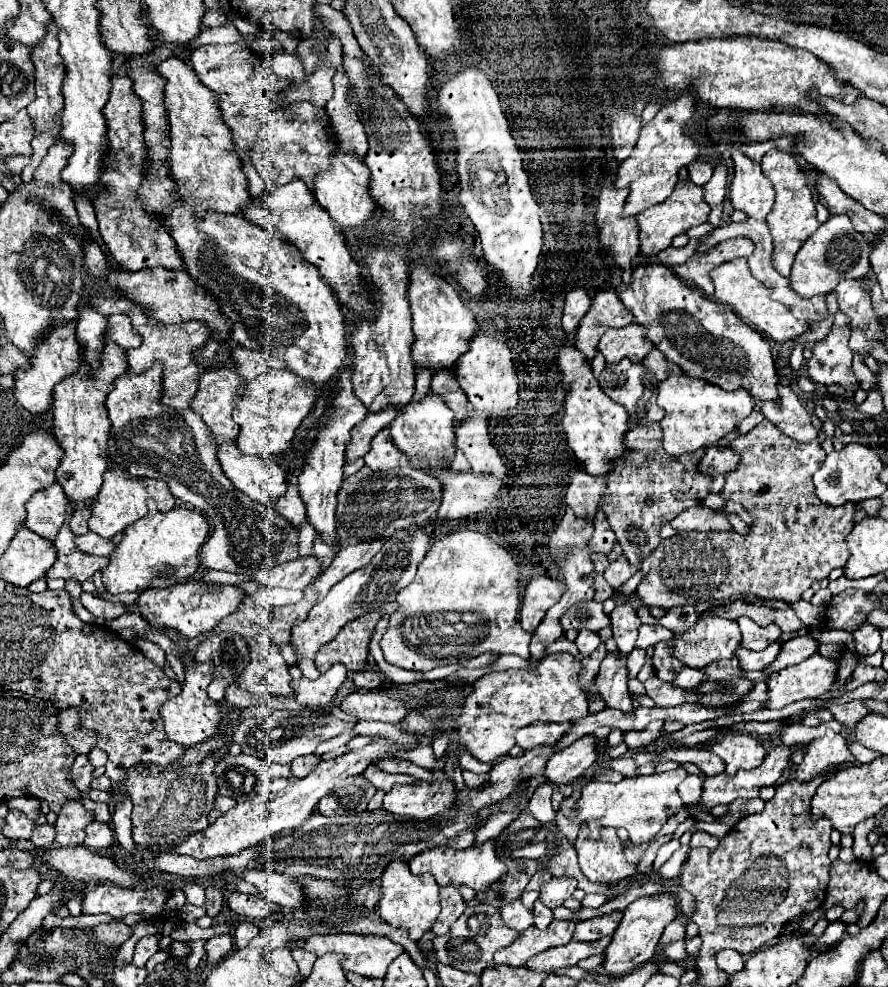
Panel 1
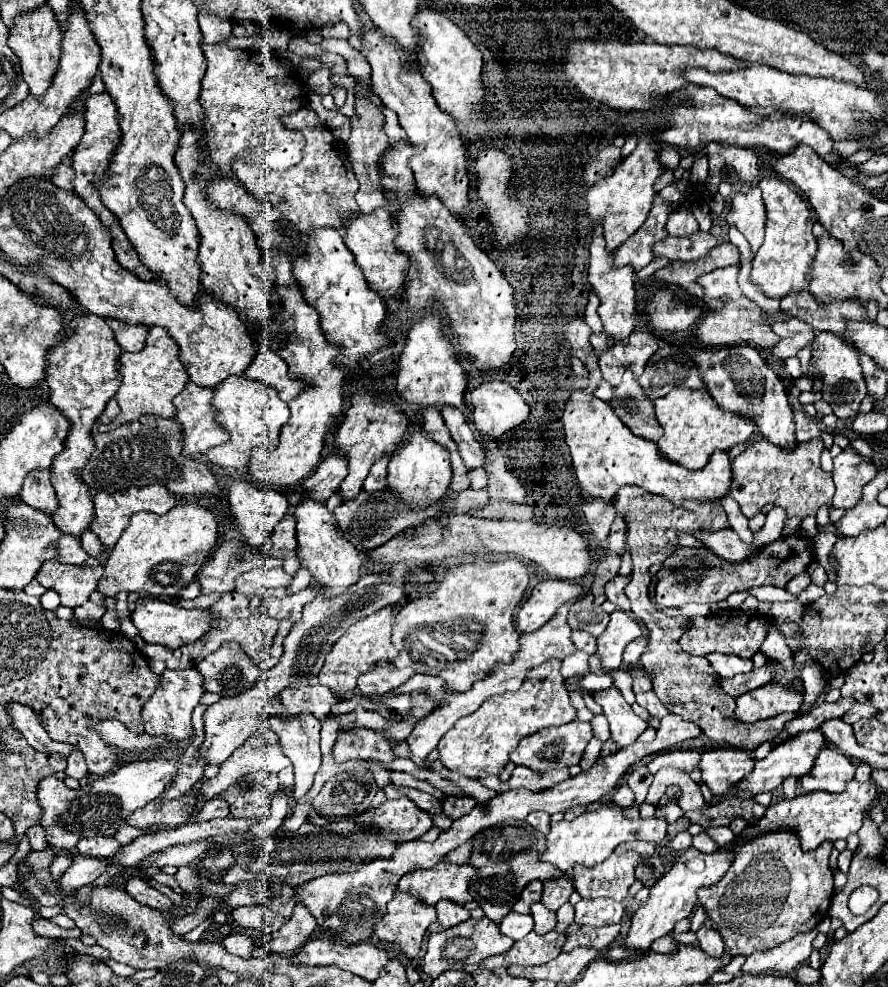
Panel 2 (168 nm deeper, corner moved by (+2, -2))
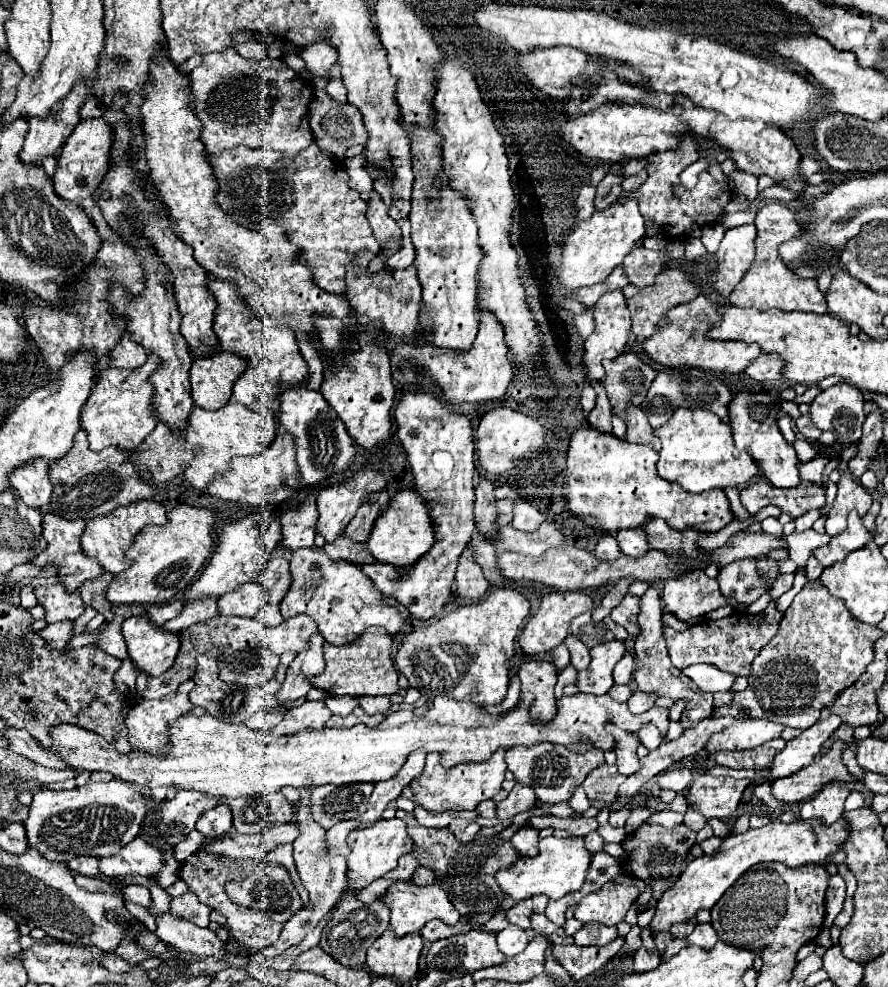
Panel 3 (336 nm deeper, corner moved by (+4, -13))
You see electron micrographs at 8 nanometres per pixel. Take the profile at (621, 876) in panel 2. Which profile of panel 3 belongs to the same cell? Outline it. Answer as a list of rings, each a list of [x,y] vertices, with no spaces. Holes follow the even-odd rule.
[[[605,883],[599,891],[589,893],[579,901],[575,907],[575,919],[581,923],[599,921],[605,925],[617,925],[625,919],[633,899],[639,895],[635,885],[621,885],[621,883]]]

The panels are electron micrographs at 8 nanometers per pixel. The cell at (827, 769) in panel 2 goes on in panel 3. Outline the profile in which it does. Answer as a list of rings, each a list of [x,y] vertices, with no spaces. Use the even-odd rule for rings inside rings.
[[[841,781],[827,783],[815,797],[811,797],[809,801],[803,803],[801,817],[803,819],[821,817],[827,825],[831,825],[843,815],[843,803],[845,803],[847,795],[849,795],[847,783],[841,783]]]

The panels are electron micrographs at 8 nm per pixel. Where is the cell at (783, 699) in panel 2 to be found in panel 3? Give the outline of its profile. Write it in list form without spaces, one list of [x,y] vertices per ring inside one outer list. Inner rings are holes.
[[[737,717],[723,731],[713,733],[707,741],[707,751],[721,749],[751,749],[779,737],[783,727],[769,719],[747,719]]]

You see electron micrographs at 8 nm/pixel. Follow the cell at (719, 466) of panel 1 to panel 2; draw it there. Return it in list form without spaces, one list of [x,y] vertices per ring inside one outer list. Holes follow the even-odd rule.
[[[575,390],[565,404],[563,412],[565,426],[565,442],[571,452],[571,464],[577,476],[577,484],[581,492],[591,498],[601,498],[605,502],[613,502],[619,488],[625,484],[639,486],[647,492],[663,496],[671,500],[671,504],[681,506],[685,500],[699,502],[717,502],[727,496],[731,486],[731,460],[727,452],[715,452],[709,464],[703,470],[689,472],[685,468],[677,468],[677,464],[665,460],[655,442],[635,436],[611,410],[609,404],[601,402],[593,394],[585,394],[583,390]]]

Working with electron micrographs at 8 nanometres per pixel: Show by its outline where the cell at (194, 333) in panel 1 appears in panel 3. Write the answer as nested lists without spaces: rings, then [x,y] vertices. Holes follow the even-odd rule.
[[[147,353],[147,361],[135,369],[107,369],[97,379],[87,405],[81,411],[81,427],[89,433],[91,451],[101,451],[109,445],[133,449],[145,441],[145,437],[157,425],[157,413],[153,407],[153,385],[149,377],[161,367],[161,359],[155,353]]]

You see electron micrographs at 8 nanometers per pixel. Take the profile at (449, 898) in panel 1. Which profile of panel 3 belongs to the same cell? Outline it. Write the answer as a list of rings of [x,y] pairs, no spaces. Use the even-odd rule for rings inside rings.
[[[435,919],[435,921],[427,923],[427,925],[421,929],[421,935],[423,935],[423,939],[427,939],[427,941],[437,941],[437,939],[447,939],[447,937],[453,937],[453,935],[459,935],[459,933],[467,933],[469,929],[471,929],[469,923],[447,925],[447,923],[443,923],[441,919]]]

